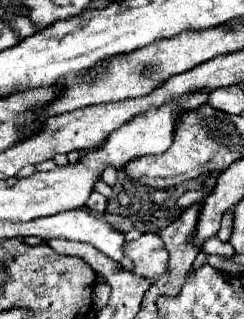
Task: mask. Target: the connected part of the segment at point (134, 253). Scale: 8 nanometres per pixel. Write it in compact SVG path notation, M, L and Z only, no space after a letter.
M142 233L136 241L122 247L124 255L134 265L134 275L148 279L152 285L168 273L168 251L158 233Z

